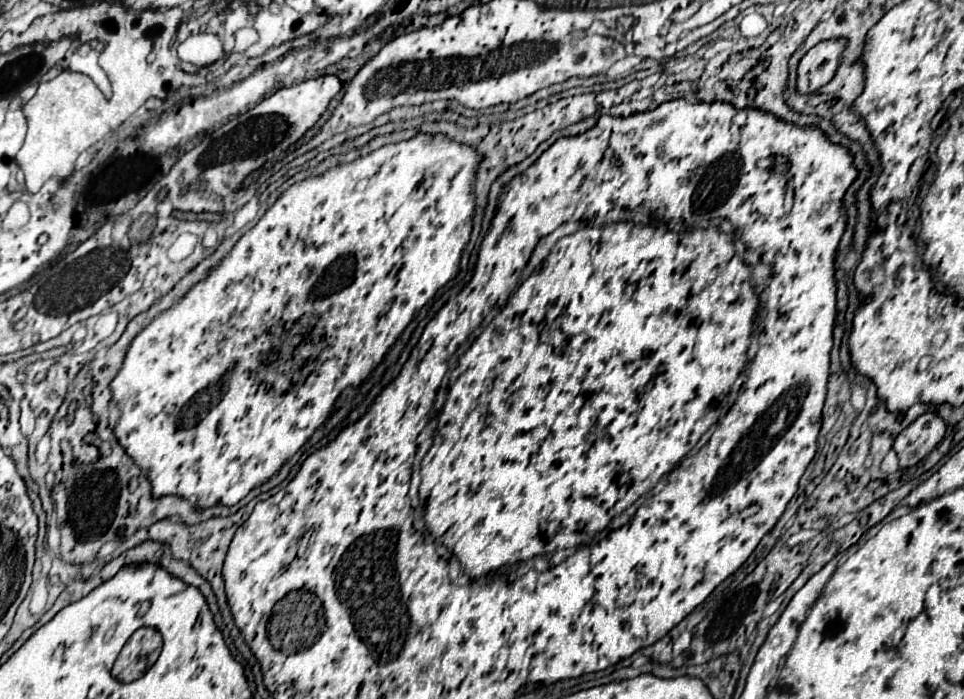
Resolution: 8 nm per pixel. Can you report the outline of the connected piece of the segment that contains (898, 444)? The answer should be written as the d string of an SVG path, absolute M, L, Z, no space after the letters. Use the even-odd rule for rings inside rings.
M927 411L919 415L909 427L905 427L897 435L893 443L893 451L899 457L899 467L911 467L919 463L923 457L927 457L945 437L945 429L947 423L937 413Z

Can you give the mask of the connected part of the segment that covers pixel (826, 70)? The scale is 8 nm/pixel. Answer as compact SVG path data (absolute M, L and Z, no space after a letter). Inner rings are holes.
M827 39L809 49L797 69L799 93L813 93L835 77L845 47L845 39Z

